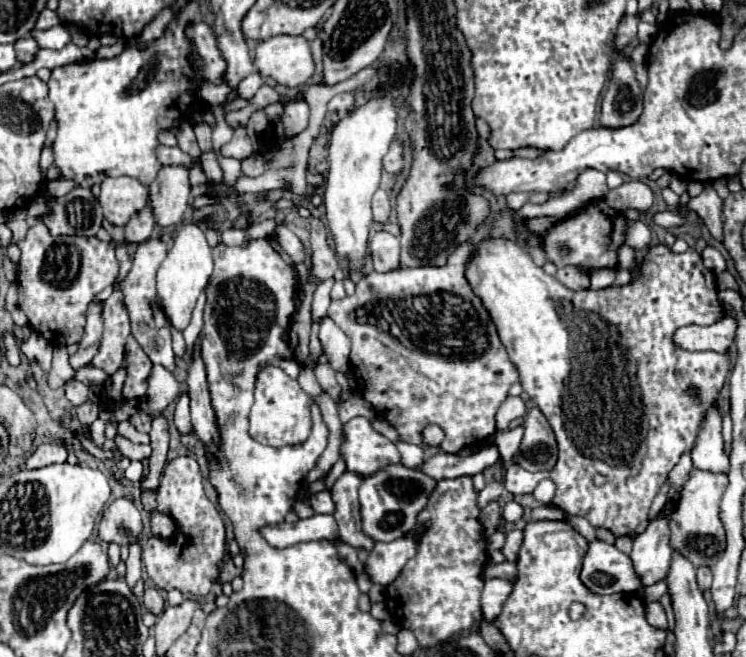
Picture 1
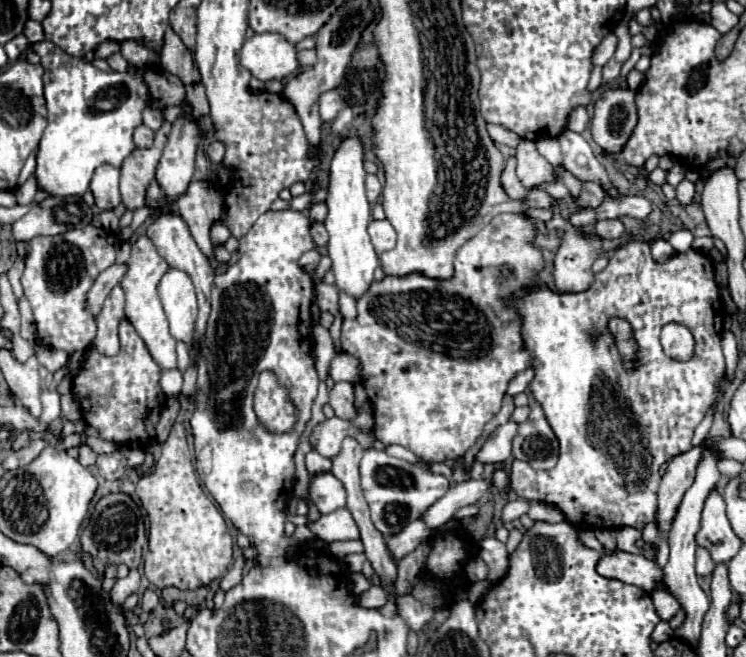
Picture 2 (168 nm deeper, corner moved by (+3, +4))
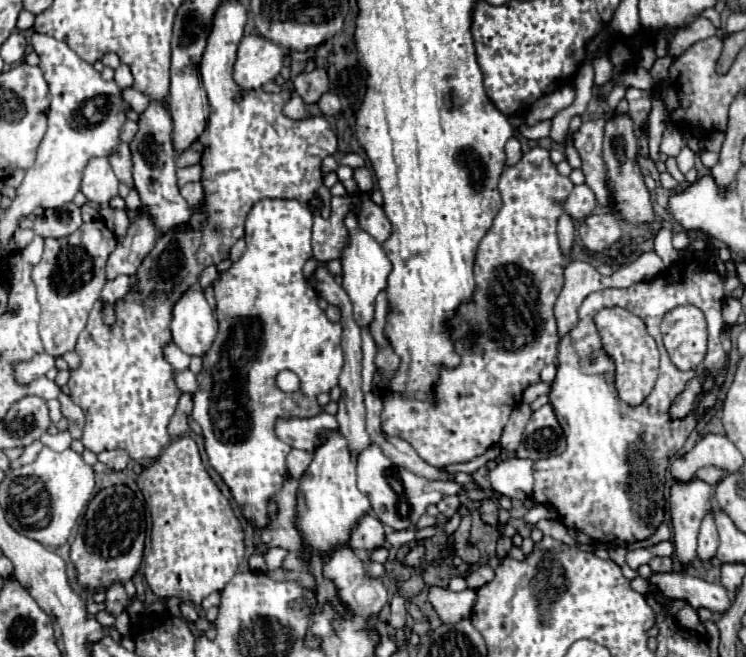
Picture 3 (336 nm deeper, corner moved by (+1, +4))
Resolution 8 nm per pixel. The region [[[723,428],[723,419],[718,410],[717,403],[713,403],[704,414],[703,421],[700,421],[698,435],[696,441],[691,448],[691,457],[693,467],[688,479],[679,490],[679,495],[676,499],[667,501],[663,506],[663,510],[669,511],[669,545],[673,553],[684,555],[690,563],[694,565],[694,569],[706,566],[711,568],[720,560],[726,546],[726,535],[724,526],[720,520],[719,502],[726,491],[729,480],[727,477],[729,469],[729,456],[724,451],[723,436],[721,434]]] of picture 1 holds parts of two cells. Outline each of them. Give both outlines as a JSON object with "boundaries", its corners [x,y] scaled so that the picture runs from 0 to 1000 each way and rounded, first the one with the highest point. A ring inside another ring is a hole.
{"boundaries":[[[[956,613],[938,641],[933,671],[926,682],[929,711],[957,720],[976,720],[977,694],[971,686],[969,638]]],[[[928,711],[926,721],[922,729],[914,738],[914,744],[910,746],[910,753],[906,760],[894,763],[889,770],[889,776],[897,778],[897,830],[901,834],[902,842],[917,845],[925,857],[930,860],[930,866],[946,861],[953,865],[965,852],[966,843],[969,843],[973,831],[973,814],[971,801],[965,791],[964,784],[964,764],[973,747],[977,731],[975,720],[957,720],[944,715],[934,715],[933,711]]]]}

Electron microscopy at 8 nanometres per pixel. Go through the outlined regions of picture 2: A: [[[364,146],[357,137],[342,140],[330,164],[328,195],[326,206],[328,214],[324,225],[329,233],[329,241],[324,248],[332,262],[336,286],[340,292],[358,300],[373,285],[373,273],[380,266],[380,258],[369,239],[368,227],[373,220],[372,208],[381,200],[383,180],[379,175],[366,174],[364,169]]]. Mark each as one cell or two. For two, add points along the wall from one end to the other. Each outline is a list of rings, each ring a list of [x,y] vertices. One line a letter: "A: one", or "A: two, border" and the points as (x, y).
A: two, border (366, 174), (364, 177), (365, 194), (372, 206)

